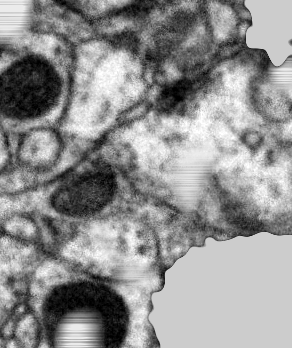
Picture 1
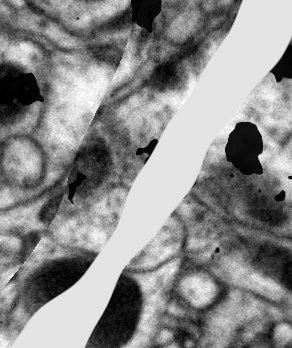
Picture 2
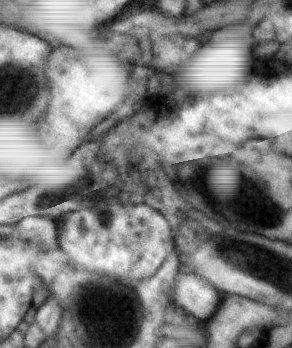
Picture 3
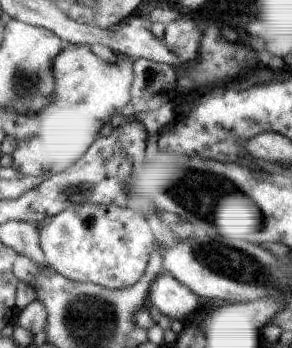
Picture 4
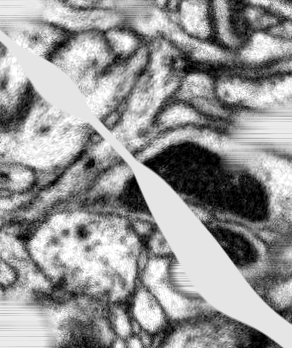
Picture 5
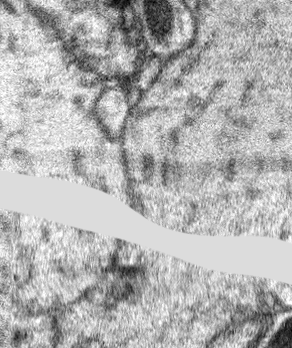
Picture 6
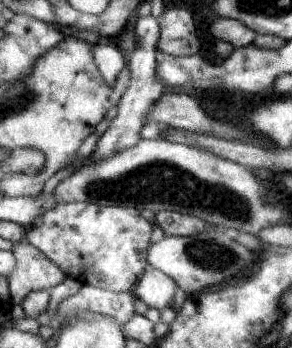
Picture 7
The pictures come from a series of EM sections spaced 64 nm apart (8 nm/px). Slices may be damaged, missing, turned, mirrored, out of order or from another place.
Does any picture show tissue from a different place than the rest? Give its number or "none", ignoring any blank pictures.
6

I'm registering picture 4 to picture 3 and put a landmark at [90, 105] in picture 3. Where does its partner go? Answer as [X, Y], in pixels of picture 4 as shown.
[106, 100]

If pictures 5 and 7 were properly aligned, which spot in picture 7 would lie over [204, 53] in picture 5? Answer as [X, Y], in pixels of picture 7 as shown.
[189, 71]

